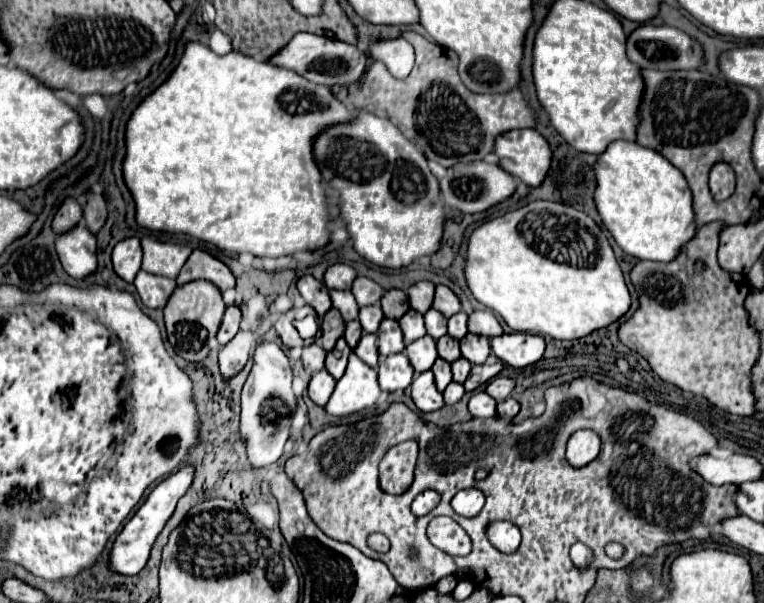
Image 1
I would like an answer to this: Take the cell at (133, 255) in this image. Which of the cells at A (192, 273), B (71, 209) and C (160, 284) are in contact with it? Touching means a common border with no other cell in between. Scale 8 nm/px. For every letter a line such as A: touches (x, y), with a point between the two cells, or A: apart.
A: apart
B: apart
C: touches (136, 275)

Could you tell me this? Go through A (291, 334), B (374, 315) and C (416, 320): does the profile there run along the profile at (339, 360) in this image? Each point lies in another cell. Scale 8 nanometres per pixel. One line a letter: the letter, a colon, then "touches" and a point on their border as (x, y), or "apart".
A: apart
B: apart
C: apart

